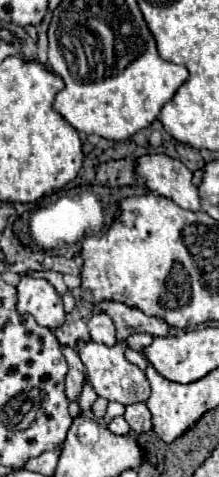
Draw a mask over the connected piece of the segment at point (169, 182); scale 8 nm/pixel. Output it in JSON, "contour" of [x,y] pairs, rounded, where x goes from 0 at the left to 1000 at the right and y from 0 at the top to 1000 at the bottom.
{"contour":[[[658,323],[621,331],[612,361],[658,373],[676,398],[795,419],[813,432],[904,444],[904,394],[877,386],[877,361],[767,323]]]}

